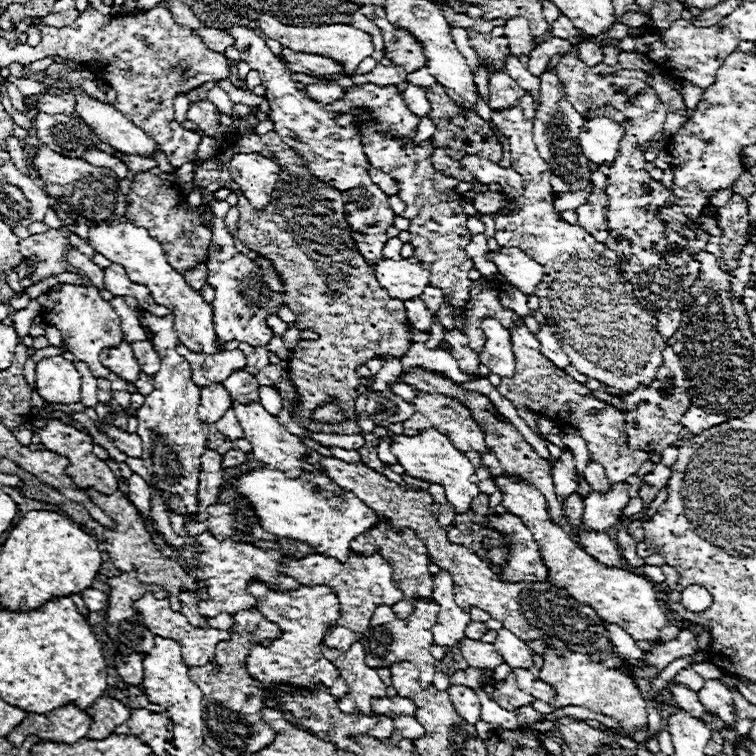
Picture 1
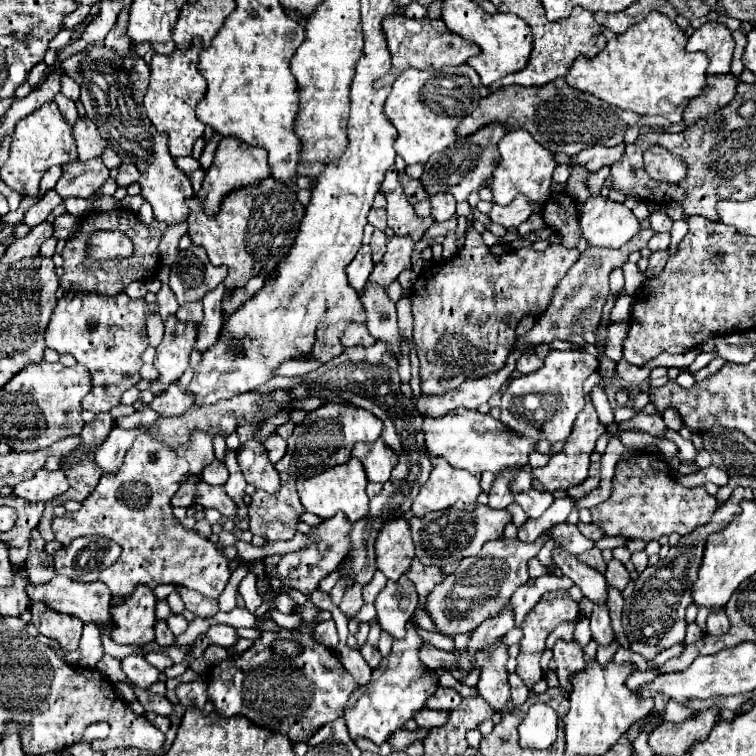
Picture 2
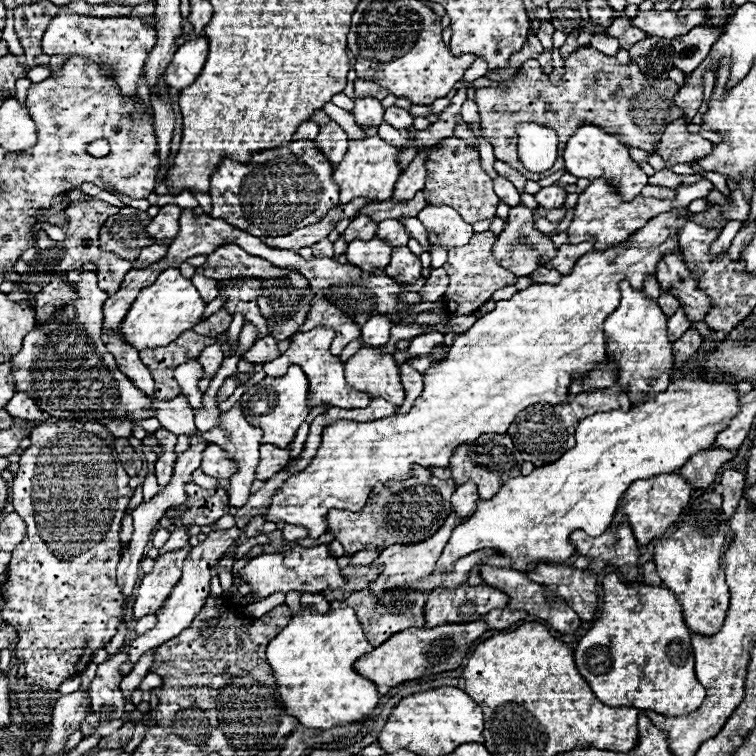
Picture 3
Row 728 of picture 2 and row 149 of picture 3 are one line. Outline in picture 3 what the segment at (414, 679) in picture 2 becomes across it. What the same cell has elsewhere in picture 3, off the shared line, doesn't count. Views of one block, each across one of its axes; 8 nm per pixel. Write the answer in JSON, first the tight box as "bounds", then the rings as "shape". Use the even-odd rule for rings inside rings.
{"bounds":[332,136,402,204],"shape":[[[378,136],[366,138],[366,140],[350,140],[348,152],[344,160],[336,166],[332,178],[340,188],[340,204],[348,204],[354,198],[368,198],[370,202],[384,202],[390,200],[394,184],[398,176],[402,174],[396,164],[398,148],[386,144]]]}

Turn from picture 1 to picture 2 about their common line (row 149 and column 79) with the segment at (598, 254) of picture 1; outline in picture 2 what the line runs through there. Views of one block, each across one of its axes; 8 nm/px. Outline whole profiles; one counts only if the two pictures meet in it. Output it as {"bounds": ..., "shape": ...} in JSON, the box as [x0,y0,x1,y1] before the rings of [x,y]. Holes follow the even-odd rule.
{"bounds":[52,432,230,598],"shape":[[[140,432],[134,440],[132,448],[126,452],[122,466],[116,472],[104,472],[96,490],[92,496],[88,496],[82,502],[82,508],[78,512],[66,512],[64,516],[54,518],[52,530],[56,540],[62,546],[68,546],[78,536],[92,536],[100,534],[110,540],[116,540],[122,546],[122,554],[110,568],[100,574],[100,582],[104,582],[112,596],[126,596],[132,593],[136,584],[148,584],[150,588],[156,588],[158,584],[180,584],[186,588],[192,588],[208,598],[218,598],[222,590],[228,584],[230,568],[228,560],[222,552],[216,550],[216,546],[208,538],[200,538],[194,530],[186,530],[170,508],[170,498],[178,492],[178,486],[182,480],[188,478],[200,478],[200,472],[214,460],[214,448],[212,448],[212,436],[206,432],[194,432],[192,440],[184,444],[184,448],[164,448],[160,440],[152,440],[148,432]]]}

